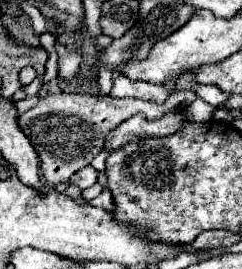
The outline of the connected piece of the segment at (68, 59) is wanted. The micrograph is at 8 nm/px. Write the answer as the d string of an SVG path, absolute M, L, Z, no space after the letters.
M56 43L56 51L58 51L58 57L60 57L60 61L58 61L58 75L62 77L62 79L70 79L70 77L74 77L76 73L78 73L78 67L80 67L80 55L78 53L70 53L64 45L60 45L60 43Z

